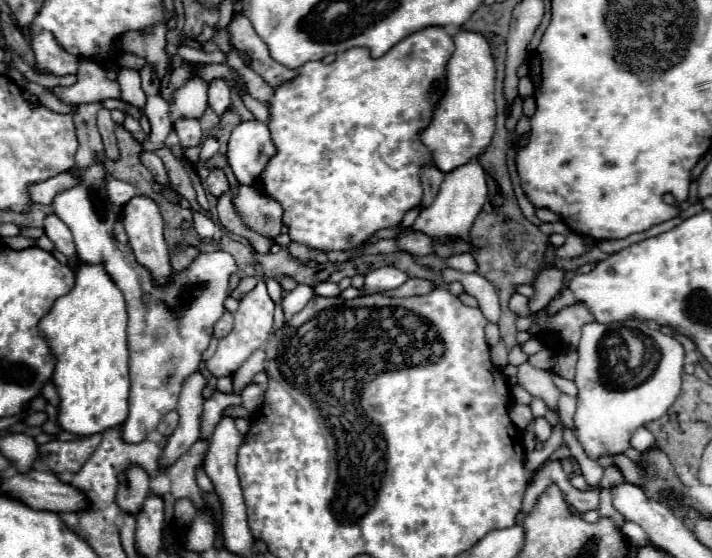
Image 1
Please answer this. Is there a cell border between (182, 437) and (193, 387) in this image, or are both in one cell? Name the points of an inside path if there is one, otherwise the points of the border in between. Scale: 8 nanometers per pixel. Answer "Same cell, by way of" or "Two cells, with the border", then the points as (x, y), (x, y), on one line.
Same cell, by way of (186, 413)

